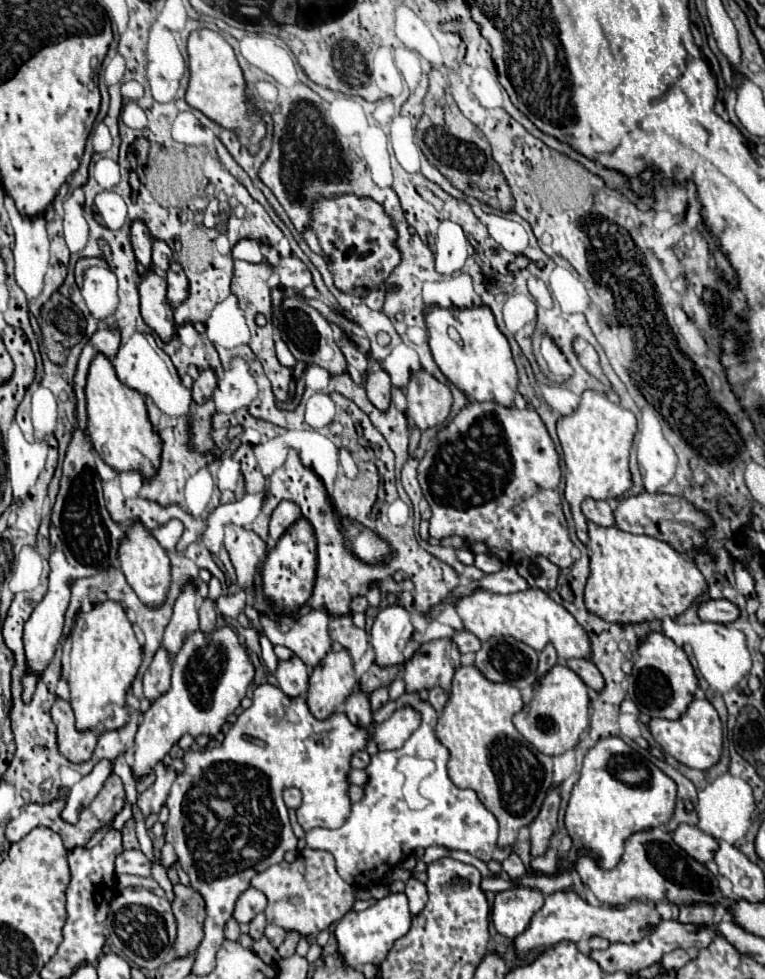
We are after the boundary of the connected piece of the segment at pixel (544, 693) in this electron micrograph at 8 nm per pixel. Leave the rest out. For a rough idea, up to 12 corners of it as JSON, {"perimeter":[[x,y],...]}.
{"perimeter":[[555,664],[515,714],[539,752],[563,754],[589,726],[589,688]]}

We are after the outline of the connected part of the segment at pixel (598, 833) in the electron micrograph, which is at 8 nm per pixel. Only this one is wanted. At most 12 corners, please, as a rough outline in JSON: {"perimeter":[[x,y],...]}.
{"perimeter":[[621,738],[583,760],[569,858],[617,866],[625,838],[671,820],[675,782]]}

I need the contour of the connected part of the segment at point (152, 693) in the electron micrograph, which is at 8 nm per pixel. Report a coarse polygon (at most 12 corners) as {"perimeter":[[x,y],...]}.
{"perimeter":[[161,646],[143,676],[145,698],[169,688],[171,654]]}

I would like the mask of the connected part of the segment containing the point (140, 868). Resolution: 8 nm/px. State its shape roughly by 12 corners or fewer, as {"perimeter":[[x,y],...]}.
{"perimeter":[[125,850],[115,872],[149,876],[151,864],[141,850]]}

